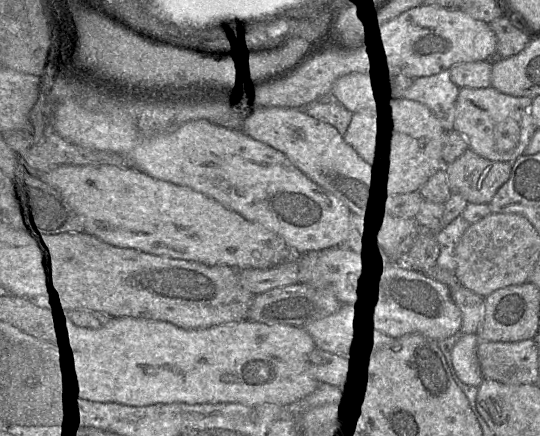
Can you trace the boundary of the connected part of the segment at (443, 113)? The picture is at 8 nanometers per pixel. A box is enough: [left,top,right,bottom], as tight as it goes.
[407,69,459,132]

